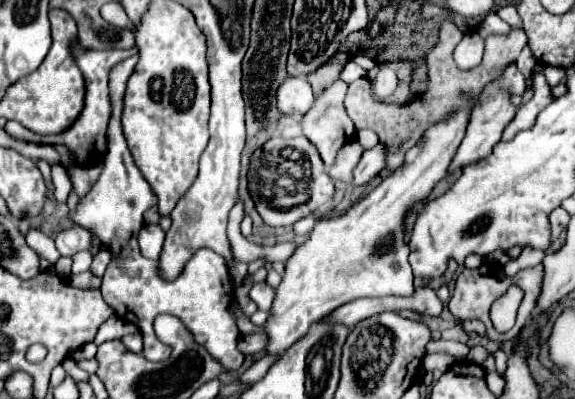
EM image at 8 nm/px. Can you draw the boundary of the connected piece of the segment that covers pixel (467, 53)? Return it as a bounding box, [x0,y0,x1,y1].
[455,32,483,70]

